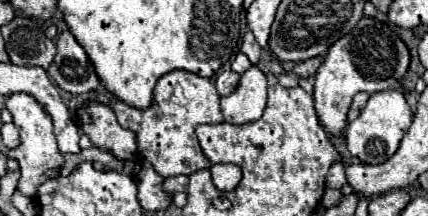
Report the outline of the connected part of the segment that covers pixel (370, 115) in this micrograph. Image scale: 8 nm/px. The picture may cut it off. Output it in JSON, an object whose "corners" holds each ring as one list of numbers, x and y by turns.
{"corners":[[400,90,376,92,370,96,360,116,354,122,350,122,346,128,348,150,354,158,358,158,364,164,382,164,398,150,398,144,404,132,410,128,410,122,412,122,412,112]]}

